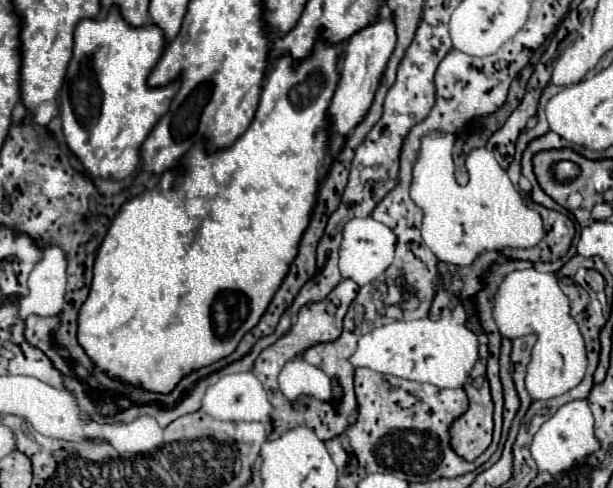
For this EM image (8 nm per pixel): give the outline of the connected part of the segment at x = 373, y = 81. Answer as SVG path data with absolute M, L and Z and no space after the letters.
M386 17L386 19L376 19L370 27L364 27L362 31L356 31L344 47L344 55L342 55L342 63L340 63L340 83L338 89L334 93L332 105L330 105L330 115L332 115L332 125L330 125L330 133L336 135L348 135L368 113L370 103L374 99L374 91L380 83L380 77L386 69L386 63L394 51L396 45L396 27L394 27L394 19Z

